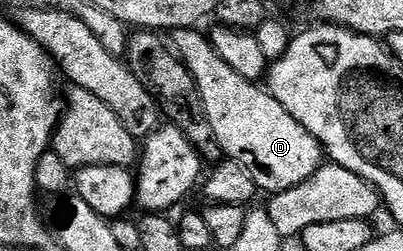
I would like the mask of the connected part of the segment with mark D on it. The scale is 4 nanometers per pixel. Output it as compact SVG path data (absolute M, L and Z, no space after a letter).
M178 29L172 32L171 43L187 65L191 77L195 77L203 97L205 116L207 121L211 121L213 136L222 152L232 162L243 165L243 169L251 173L262 192L287 191L310 179L323 166L321 144L315 137L311 137L311 133L307 133L307 129L303 129L299 121L295 121L295 117L291 117L291 113L287 113L287 109L283 109L283 105L279 105L279 101L275 101L275 97L264 86L247 81L247 77L239 77L239 73L235 73L235 69L231 69L231 65L227 65L219 53L215 53L212 42L206 36L204 39L199 32L197 29Z

